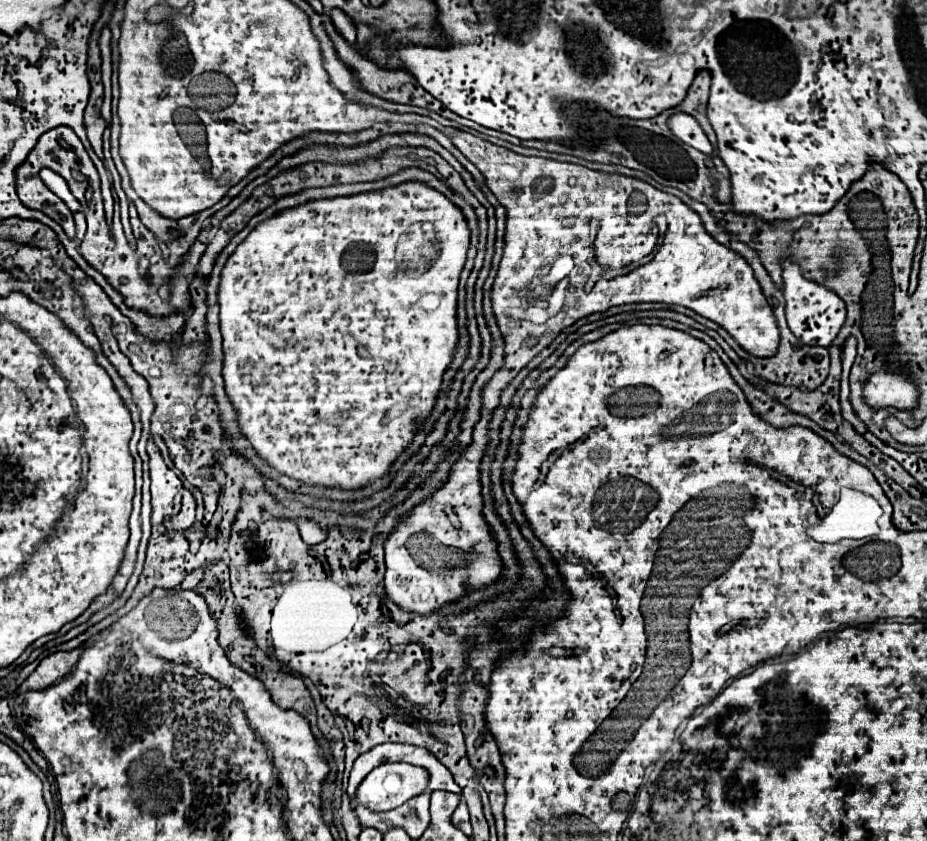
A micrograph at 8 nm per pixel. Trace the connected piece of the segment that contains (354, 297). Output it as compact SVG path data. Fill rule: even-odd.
M402 183L398 187L390 187L390 189L384 189L384 191L376 191L376 193L360 193L360 195L352 195L352 197L336 197L336 199L322 199L322 201L312 201L312 203L306 203L306 205L300 205L300 207L294 207L294 209L286 209L284 213L260 223L248 237L244 243L238 245L238 249L230 255L224 271L222 271L222 279L220 279L220 291L218 291L218 299L220 299L220 329L222 329L222 337L224 337L224 381L226 381L226 393L232 401L232 405L236 407L238 411L238 423L240 423L240 429L242 433L248 437L248 441L254 445L254 449L258 451L258 455L268 461L272 467L276 467L280 473L286 473L288 477L294 477L294 479L300 479L300 481L306 481L306 483L322 483L322 485L328 485L328 487L342 487L342 489L358 489L358 487L364 487L366 483L382 477L388 473L390 465L396 461L396 457L408 447L408 443L412 441L412 437L416 435L418 427L424 423L424 419L430 415L432 407L434 407L434 401L436 401L436 395L440 391L440 385L442 385L442 375L446 371L446 367L450 365L452 361L452 353L456 351L456 341L458 341L458 325L456 325L456 297L458 297L458 279L460 279L460 271L464 267L464 261L466 261L466 251L468 251L468 245L470 245L470 229L466 225L466 219L462 215L462 211L452 205L442 193L430 189L428 185L424 183ZM420 221L430 221L438 233L438 241L440 241L440 255L438 259L430 265L428 271L424 271L420 277L410 277L406 272L396 273L396 259L394 259L394 253L396 253L396 243L400 239L402 233L408 231L408 227L412 223L420 223Z

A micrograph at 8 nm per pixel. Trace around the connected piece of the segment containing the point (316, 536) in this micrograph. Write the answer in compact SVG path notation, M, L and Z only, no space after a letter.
M304 521L304 523L300 523L300 535L302 535L304 543L316 545L328 537L328 531L324 527L320 527L316 521Z

